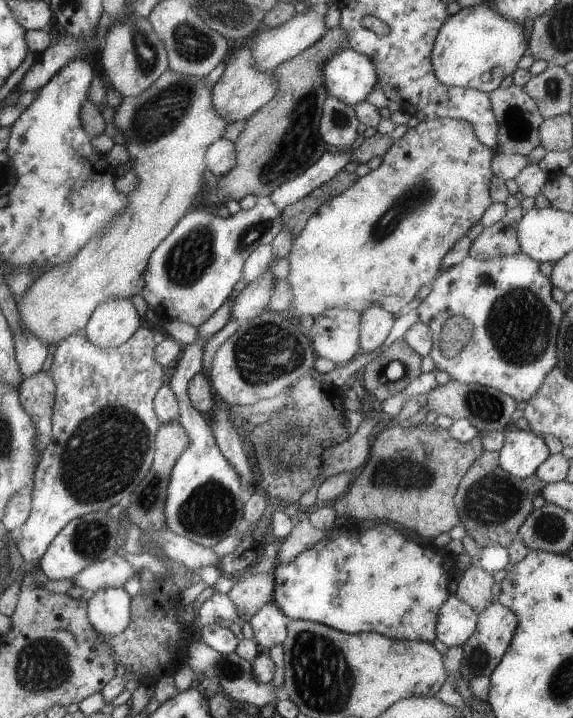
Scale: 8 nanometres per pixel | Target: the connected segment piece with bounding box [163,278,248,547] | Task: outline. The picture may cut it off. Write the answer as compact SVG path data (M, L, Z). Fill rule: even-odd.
M245 278L235 282L234 290L227 301L210 318L207 318L206 322L196 328L197 336L193 344L183 347L181 359L177 361L175 371L173 370L172 376L169 376L167 381L179 406L178 422L183 426L189 442L171 468L165 502L163 502L163 520L170 532L203 547L215 546L241 529L244 500L248 492L244 493L241 490L241 480L225 460L225 456L219 452L207 416L193 408L188 400L186 388L189 380L202 370L204 346L229 321L233 300L245 286L247 286Z

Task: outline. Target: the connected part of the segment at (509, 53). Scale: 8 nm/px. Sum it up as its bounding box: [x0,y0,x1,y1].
[431,4,527,94]

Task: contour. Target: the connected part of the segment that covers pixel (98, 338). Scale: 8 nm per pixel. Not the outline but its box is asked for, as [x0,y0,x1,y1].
[83,298,140,348]

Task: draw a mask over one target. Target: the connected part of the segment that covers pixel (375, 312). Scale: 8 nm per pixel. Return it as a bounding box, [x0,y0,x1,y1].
[357,306,396,356]

